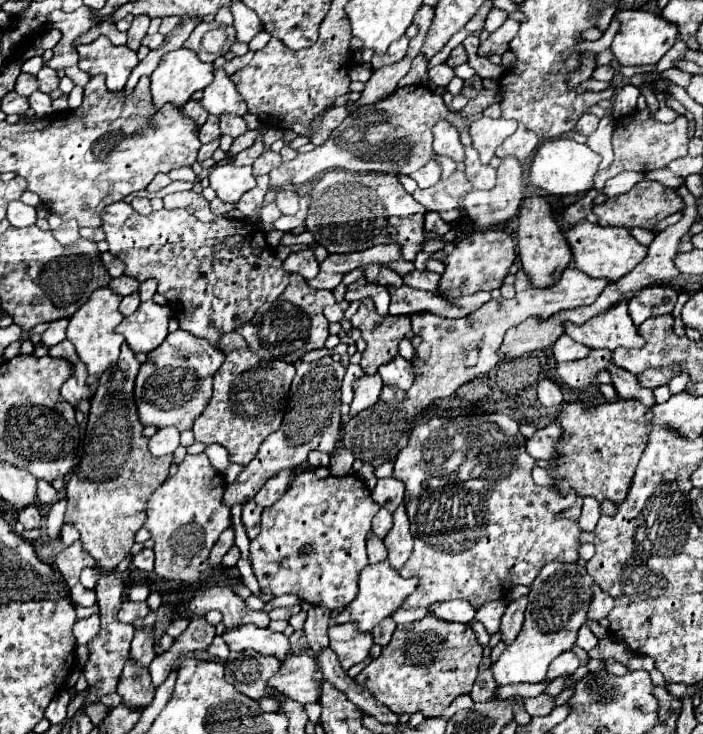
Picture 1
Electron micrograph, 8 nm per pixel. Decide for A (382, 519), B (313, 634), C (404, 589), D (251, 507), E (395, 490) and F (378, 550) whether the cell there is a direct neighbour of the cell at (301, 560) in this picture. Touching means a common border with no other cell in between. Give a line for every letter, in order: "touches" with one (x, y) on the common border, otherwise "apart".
A: touches (373, 518)
B: touches (323, 606)
C: touches (358, 588)
D: touches (260, 526)
E: touches (373, 499)
F: touches (366, 550)

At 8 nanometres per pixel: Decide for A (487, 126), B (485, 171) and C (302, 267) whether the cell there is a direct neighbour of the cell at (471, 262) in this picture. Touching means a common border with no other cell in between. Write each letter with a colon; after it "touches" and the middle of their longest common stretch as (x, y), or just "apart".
A: apart
B: apart
C: apart

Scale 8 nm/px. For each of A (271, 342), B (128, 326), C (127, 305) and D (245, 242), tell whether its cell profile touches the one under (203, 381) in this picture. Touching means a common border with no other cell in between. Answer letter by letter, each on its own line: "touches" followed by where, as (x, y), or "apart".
A: apart
B: touches (159, 344)
C: apart
D: touches (199, 337)

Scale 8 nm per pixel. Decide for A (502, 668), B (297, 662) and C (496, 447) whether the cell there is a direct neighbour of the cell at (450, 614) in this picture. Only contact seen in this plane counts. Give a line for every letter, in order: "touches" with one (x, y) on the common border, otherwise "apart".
A: apart
B: apart
C: touches (454, 599)

